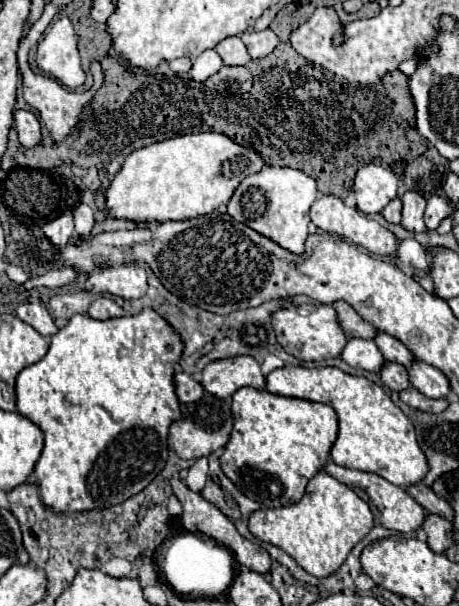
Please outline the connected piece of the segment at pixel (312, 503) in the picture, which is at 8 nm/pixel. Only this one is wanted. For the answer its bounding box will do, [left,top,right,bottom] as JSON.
[249,471,373,577]

